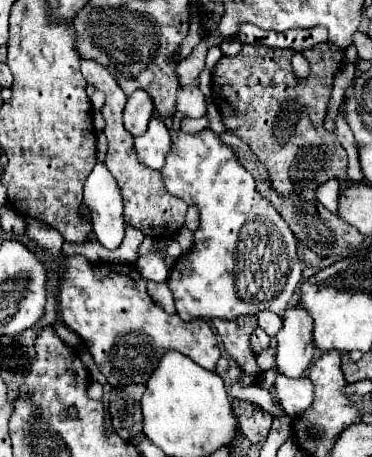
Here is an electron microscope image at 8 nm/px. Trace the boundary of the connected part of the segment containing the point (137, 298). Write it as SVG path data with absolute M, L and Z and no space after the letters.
M82 255L70 257L68 267L66 267L66 279L60 285L60 311L62 311L64 323L82 337L86 349L92 353L96 365L106 375L110 385L146 383L146 379L152 375L154 367L158 365L160 357L170 349L180 351L182 355L190 357L192 361L196 361L200 367L208 371L216 371L220 349L216 345L216 335L212 333L208 323L202 319L194 319L192 323L186 323L178 315L170 315L160 305L156 305L146 293L146 279L138 273L136 265L90 263Z

